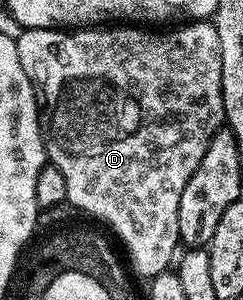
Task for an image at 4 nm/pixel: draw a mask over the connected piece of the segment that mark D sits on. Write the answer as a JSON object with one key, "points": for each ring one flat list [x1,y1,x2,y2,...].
{"points":[[210,20,182,22,165,30,151,30,146,26,95,26,77,30,61,28,28,28,16,36,20,66,34,87,38,100,38,123,42,126,42,141,46,144,46,159,64,174,66,199,69,207,79,208,90,216,95,216,102,224,107,224,122,239,126,252,130,255,129,267,145,278,153,278,167,271,175,263,180,248,178,239,178,215,180,214,180,194,188,186,188,178,196,174,208,142,224,124,224,98,222,97,222,75,220,74,220,34]]}

